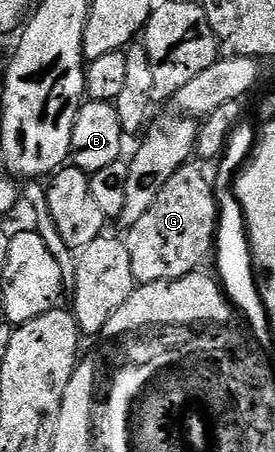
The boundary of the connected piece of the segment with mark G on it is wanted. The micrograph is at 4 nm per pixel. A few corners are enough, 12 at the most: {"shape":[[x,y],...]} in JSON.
{"shape":[[187,164],[125,231],[135,283],[185,279],[215,245],[218,202]]}

